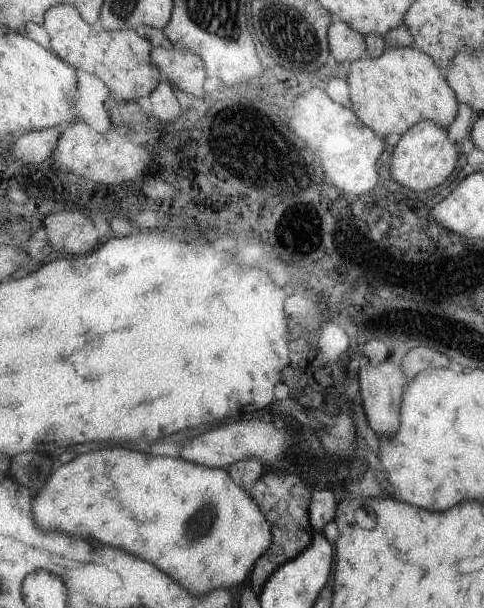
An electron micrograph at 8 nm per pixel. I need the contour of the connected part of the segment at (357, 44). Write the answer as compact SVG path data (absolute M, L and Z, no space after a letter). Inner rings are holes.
M334 19L327 30L327 42L329 54L339 64L345 60L352 63L366 55L365 36L338 19Z

